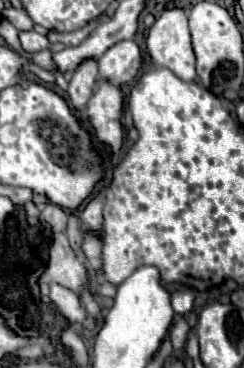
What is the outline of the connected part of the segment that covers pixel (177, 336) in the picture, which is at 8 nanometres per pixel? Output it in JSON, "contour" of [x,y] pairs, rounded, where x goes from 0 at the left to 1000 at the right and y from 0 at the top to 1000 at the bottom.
{"contour":[[[730,856],[721,867],[713,867],[713,878],[705,878],[705,889],[697,889],[697,927],[705,927],[705,943],[721,948],[721,954],[738,954],[738,948],[754,948],[754,938],[762,938],[762,916],[770,916],[770,878]]]}

